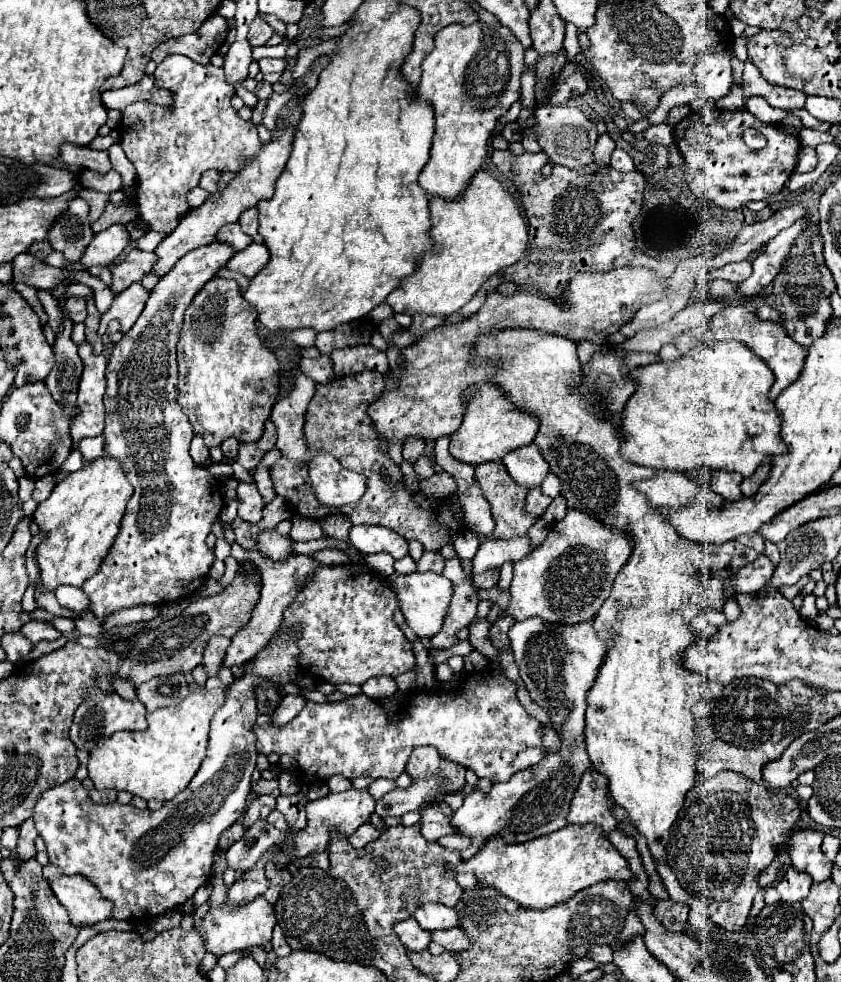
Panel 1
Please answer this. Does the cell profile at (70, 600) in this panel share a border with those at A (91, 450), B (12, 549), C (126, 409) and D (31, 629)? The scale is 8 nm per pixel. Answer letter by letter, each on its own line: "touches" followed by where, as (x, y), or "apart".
A: apart
B: apart
C: touches (89, 598)
D: apart

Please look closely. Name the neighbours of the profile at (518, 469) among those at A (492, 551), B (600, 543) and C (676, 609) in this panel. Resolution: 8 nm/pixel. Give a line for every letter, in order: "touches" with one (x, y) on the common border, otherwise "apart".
A: apart
B: apart
C: touches (542, 455)

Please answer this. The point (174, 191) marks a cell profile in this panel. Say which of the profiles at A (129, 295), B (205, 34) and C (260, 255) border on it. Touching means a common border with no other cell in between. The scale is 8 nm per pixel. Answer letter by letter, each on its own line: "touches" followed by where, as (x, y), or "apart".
A: apart
B: touches (186, 58)
C: apart

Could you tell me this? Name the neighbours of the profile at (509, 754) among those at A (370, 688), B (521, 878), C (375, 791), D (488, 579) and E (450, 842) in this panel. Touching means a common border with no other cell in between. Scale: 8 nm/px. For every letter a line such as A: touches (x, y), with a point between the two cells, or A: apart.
A: touches (370, 697)
B: apart
C: touches (381, 777)
D: apart
E: apart

